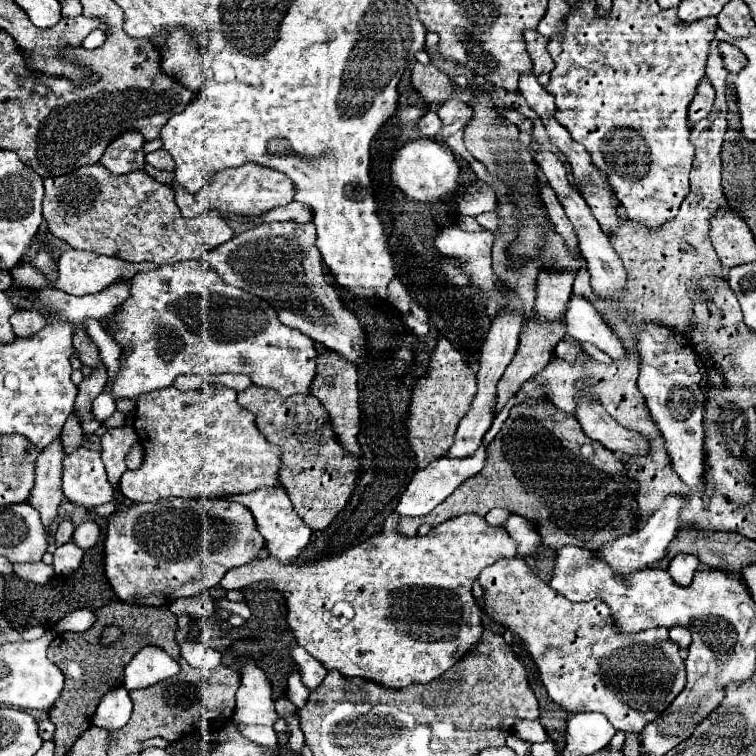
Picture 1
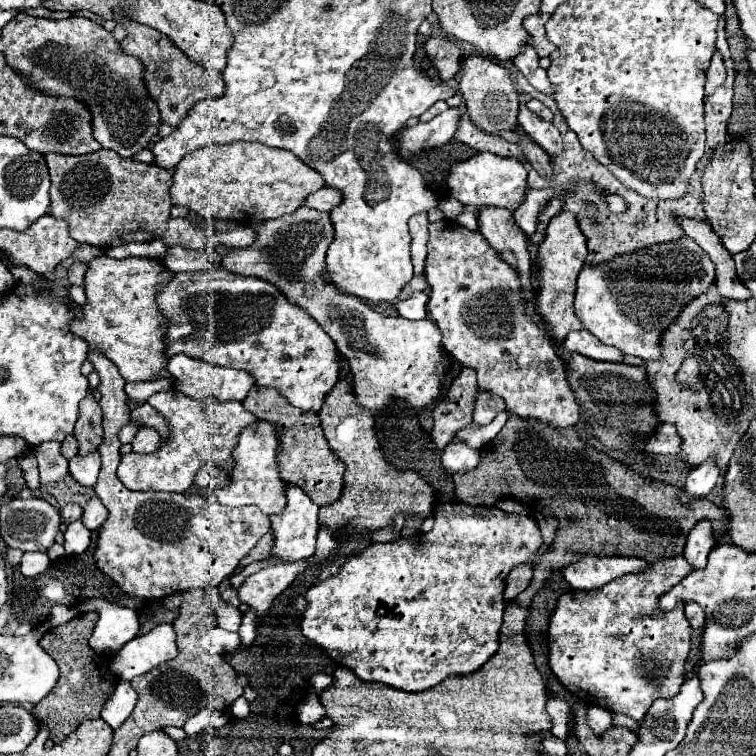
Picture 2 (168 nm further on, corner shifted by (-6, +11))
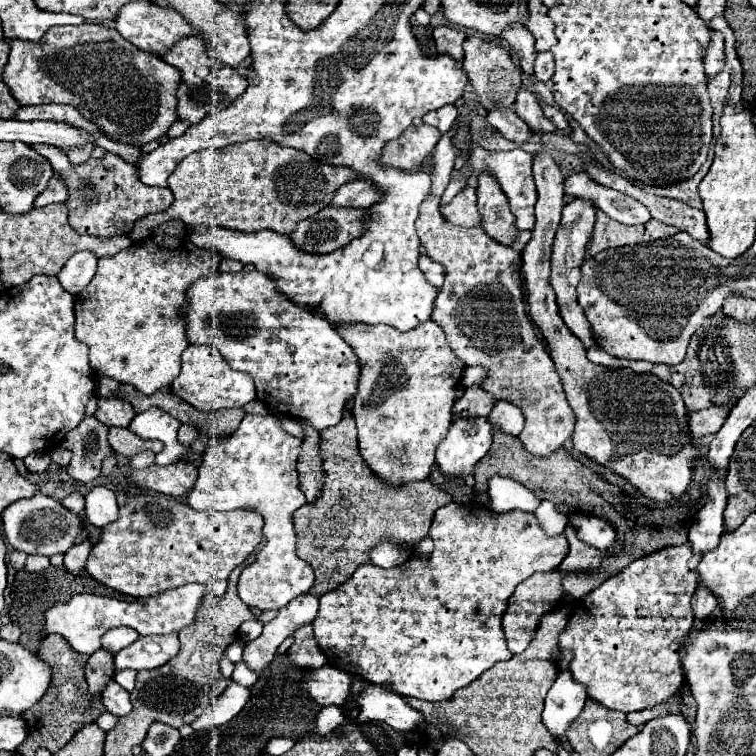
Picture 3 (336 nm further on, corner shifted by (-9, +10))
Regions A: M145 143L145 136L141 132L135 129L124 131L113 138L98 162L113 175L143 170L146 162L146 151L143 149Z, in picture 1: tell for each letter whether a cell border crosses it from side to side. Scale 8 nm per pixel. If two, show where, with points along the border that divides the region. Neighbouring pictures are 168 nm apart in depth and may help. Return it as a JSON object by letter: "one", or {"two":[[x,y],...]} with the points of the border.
{"A":"one"}

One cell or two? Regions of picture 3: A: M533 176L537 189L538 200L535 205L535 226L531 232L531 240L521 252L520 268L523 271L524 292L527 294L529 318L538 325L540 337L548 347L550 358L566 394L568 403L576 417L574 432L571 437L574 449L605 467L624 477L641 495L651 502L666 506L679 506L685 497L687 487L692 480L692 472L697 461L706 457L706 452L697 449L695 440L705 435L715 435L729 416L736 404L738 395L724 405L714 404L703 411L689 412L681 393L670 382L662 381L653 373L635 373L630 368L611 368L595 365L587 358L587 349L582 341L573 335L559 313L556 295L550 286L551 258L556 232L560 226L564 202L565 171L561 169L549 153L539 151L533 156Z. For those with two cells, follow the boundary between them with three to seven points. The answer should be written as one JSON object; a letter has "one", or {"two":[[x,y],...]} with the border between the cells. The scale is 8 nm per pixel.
{"A":{"two":[[689,412],[688,428],[694,440]]}}

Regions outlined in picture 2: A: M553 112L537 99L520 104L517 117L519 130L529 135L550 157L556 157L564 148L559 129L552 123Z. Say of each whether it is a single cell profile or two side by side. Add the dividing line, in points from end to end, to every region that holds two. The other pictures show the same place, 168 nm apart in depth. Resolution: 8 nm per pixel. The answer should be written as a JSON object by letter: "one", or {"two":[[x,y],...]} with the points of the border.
{"A":{"two":[[523,105],[543,119],[551,122]]}}

